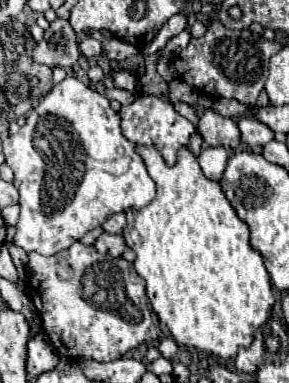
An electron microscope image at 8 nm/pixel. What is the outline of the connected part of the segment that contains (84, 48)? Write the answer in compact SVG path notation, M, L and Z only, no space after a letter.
M83 37L81 43L79 43L79 49L81 53L87 57L87 59L97 59L101 55L101 41L93 39L93 37Z

